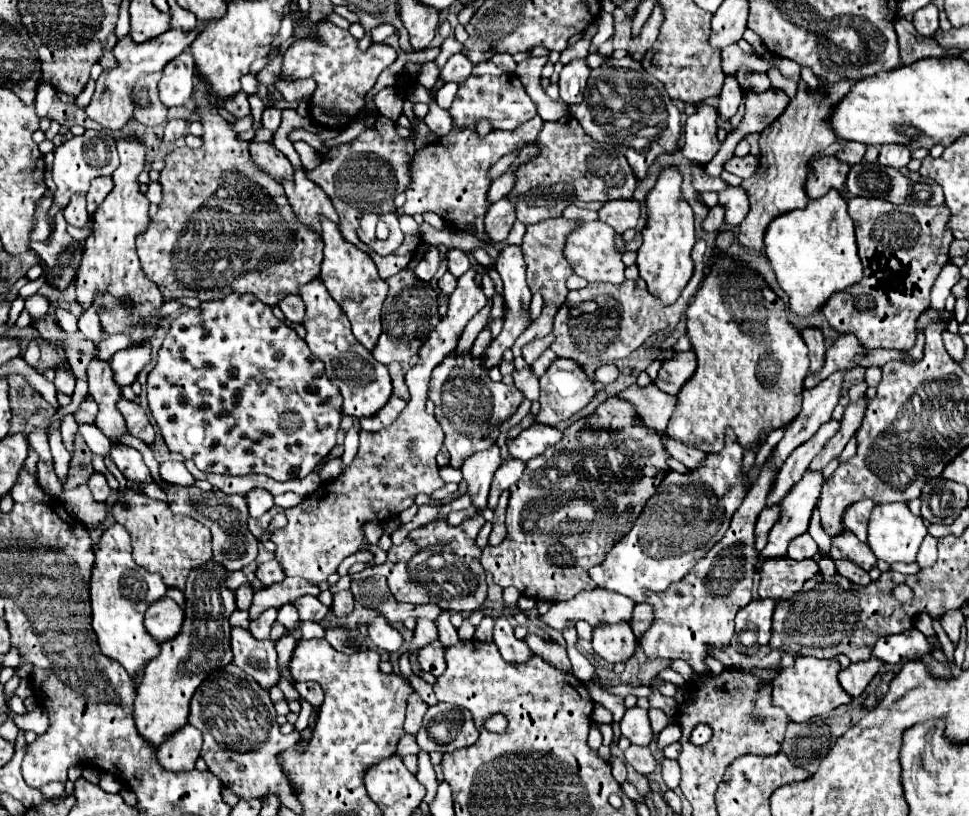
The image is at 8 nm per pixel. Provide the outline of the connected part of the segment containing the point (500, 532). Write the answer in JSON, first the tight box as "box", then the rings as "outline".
{"box":[489,491,509,545],"outline":[[[503,491],[499,497],[499,505],[495,509],[495,519],[493,519],[493,531],[489,535],[489,545],[499,545],[505,535],[507,535],[507,527],[505,527],[505,511],[507,511],[507,501],[509,501],[509,491]]]}

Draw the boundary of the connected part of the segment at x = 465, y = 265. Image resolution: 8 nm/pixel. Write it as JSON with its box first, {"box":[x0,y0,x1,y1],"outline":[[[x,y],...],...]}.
{"box":[449,249,471,279],"outline":[[[451,249],[449,251],[449,273],[453,277],[459,279],[469,267],[471,267],[469,259],[467,259],[467,255],[463,251],[459,251],[459,249]]]}

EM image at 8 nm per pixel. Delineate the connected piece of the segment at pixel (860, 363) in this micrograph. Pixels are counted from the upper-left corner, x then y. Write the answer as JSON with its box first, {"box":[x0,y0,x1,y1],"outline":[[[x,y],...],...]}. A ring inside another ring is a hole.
{"box":[821,333,901,379],"outline":[[[843,333],[829,349],[825,357],[825,371],[821,371],[821,379],[825,375],[831,375],[841,369],[853,369],[853,367],[869,367],[877,365],[883,367],[891,359],[899,359],[901,355],[889,355],[887,349],[875,349],[867,351],[855,335]]]}

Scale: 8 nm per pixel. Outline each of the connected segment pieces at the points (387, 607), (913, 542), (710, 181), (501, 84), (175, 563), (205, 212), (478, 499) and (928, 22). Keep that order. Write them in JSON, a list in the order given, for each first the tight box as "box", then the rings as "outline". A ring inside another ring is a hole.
[{"box":[351,577,443,621],"outline":[[[369,577],[357,583],[351,583],[351,591],[355,595],[355,601],[367,609],[375,609],[377,613],[385,615],[387,621],[405,621],[407,617],[427,617],[431,621],[437,619],[439,613],[443,613],[441,607],[431,605],[409,605],[399,603],[391,595],[385,577]]]},{"box":[869,503,927,563],"outline":[[[885,503],[885,507],[875,507],[869,519],[869,547],[877,559],[887,563],[913,563],[921,547],[923,537],[927,535],[927,525],[921,517],[915,517],[905,503]]]},{"box":[693,165,729,191],"outline":[[[693,165],[693,187],[695,191],[721,191],[721,189],[727,189],[729,185],[721,179],[721,177],[711,177],[705,173],[703,165]]]},{"box":[449,63,537,123],"outline":[[[481,63],[473,67],[473,75],[459,85],[453,107],[449,109],[455,123],[477,123],[477,119],[521,119],[535,117],[537,107],[527,95],[515,73],[501,71],[493,63]]]},{"box":[113,489,211,591],"outline":[[[133,489],[125,491],[125,499],[127,505],[113,507],[113,519],[131,531],[133,559],[143,569],[159,573],[167,587],[183,591],[189,571],[211,559],[211,531],[189,515],[175,515],[167,503],[155,501]]]},{"box":[137,79,323,305],"outline":[[[199,79],[195,87],[195,99],[199,105],[199,115],[203,117],[203,147],[197,151],[176,148],[165,157],[165,167],[159,173],[159,185],[163,199],[159,203],[157,215],[149,221],[149,227],[143,235],[137,237],[137,253],[143,265],[145,275],[155,281],[165,299],[181,299],[181,297],[197,297],[201,301],[225,299],[229,293],[253,293],[265,305],[277,305],[287,295],[299,295],[299,287],[317,279],[323,261],[323,241],[319,235],[305,231],[297,223],[293,209],[289,207],[283,187],[273,183],[261,171],[245,171],[245,167],[253,167],[249,159],[249,145],[241,143],[223,117],[219,117],[219,107],[209,99],[209,91],[205,81]],[[237,173],[233,183],[239,183],[239,191],[233,187],[225,189],[225,199],[213,199],[213,203],[201,203],[201,199],[209,199],[217,189],[225,187],[225,175]]]},{"box":[461,445,501,513],"outline":[[[493,445],[489,451],[479,451],[477,455],[469,457],[461,467],[463,481],[467,485],[465,493],[471,495],[471,505],[477,509],[477,513],[481,513],[487,507],[489,485],[499,465],[501,465],[499,447]]]},{"box":[913,3,939,37],"outline":[[[929,3],[929,5],[921,7],[919,11],[915,11],[913,25],[915,25],[919,35],[933,37],[935,31],[939,29],[939,11],[937,11],[937,7],[933,3]]]}]

